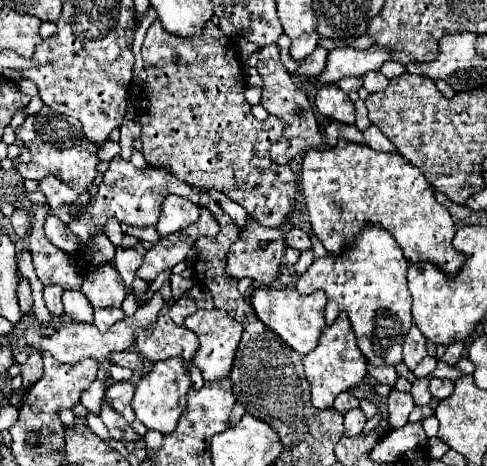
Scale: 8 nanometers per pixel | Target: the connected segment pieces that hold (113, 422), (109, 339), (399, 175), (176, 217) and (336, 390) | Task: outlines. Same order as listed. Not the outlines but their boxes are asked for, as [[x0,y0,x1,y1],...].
[[100,404,142,442],[24,284,170,364],[302,140,464,276],[156,196,200,236],[304,312,366,408]]

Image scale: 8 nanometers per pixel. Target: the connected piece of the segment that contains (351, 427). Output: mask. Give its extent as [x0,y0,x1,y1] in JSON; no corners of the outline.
[344,408,366,436]

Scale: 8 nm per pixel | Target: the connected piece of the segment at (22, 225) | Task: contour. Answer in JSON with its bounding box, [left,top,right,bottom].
[10,208,32,238]

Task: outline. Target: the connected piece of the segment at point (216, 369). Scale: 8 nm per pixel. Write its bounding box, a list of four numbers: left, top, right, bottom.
[184,310,242,380]

